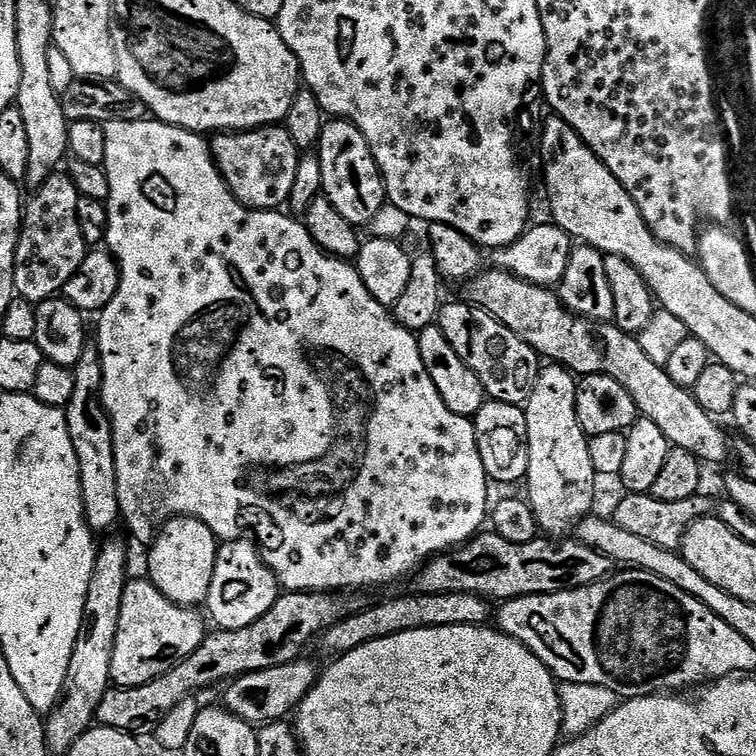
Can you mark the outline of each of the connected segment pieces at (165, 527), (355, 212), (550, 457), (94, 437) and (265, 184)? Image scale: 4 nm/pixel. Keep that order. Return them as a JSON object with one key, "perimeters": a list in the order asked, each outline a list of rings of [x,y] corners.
{"perimeters":[[[[173,516],[160,527],[155,540],[147,549],[147,579],[151,580],[155,588],[162,590],[162,594],[166,594],[170,602],[184,608],[199,609],[208,602],[217,547],[216,536],[210,526],[206,526],[206,522],[193,516]]],[[[332,118],[325,123],[318,155],[322,166],[322,192],[346,222],[355,226],[368,226],[384,207],[384,179],[374,162],[374,154],[362,134],[348,120]]],[[[548,362],[541,367],[538,382],[534,382],[534,390],[528,403],[523,405],[528,427],[528,493],[526,499],[532,505],[536,520],[540,524],[541,533],[552,538],[560,538],[577,527],[585,516],[593,511],[592,503],[596,500],[596,483],[598,477],[594,470],[594,462],[590,462],[588,437],[578,422],[576,413],[576,389],[578,380],[562,364]]],[[[85,347],[82,358],[74,369],[74,398],[70,398],[66,409],[70,442],[74,442],[74,454],[78,454],[78,474],[82,482],[84,516],[93,533],[108,532],[121,523],[118,506],[118,470],[114,462],[114,434],[108,411],[100,401],[102,390],[102,362],[95,347]]],[[[269,126],[251,128],[249,132],[226,132],[217,135],[211,141],[210,147],[212,158],[220,167],[220,173],[228,188],[246,207],[276,210],[287,205],[292,197],[294,178],[298,174],[302,155],[294,138],[290,138],[287,128]]]]}

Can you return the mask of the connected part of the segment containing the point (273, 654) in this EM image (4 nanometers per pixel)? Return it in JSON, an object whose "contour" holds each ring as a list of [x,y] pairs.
{"contour":[[[285,591],[274,602],[274,606],[270,606],[270,610],[266,610],[266,614],[262,614],[262,618],[258,618],[258,622],[250,622],[250,626],[246,626],[242,630],[209,631],[205,635],[204,641],[198,646],[198,650],[194,650],[194,654],[190,654],[190,658],[186,658],[157,680],[133,688],[109,687],[96,711],[96,720],[101,725],[117,728],[120,731],[128,732],[129,735],[134,737],[155,733],[157,726],[167,718],[170,710],[174,710],[174,706],[178,706],[178,702],[189,699],[193,694],[200,694],[196,692],[202,691],[203,688],[208,688],[211,684],[218,683],[219,680],[228,682],[237,676],[245,676],[247,672],[266,670],[270,666],[288,664],[290,661],[297,659],[303,653],[300,651],[308,643],[309,647],[321,632],[325,632],[326,629],[337,624],[345,616],[360,611],[361,601],[356,601],[354,597],[355,595],[352,594],[333,594],[330,592]]]}

